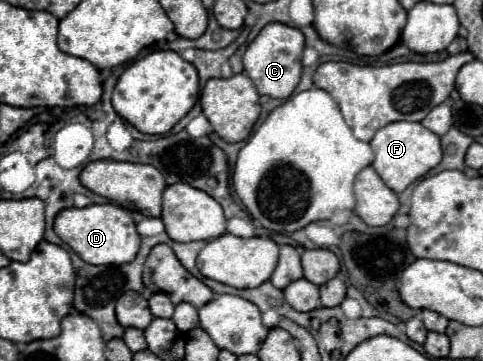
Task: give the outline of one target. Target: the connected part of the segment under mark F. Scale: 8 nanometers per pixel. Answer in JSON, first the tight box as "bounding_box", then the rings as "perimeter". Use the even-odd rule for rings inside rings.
{"bounding_box":[370,122,442,194],"perimeter":[[[392,122],[384,128],[380,128],[374,138],[370,140],[370,146],[376,154],[372,168],[378,172],[378,176],[384,180],[384,184],[394,190],[396,194],[408,188],[412,182],[420,180],[424,174],[440,164],[442,160],[442,146],[440,138],[424,128],[420,122]]]}

